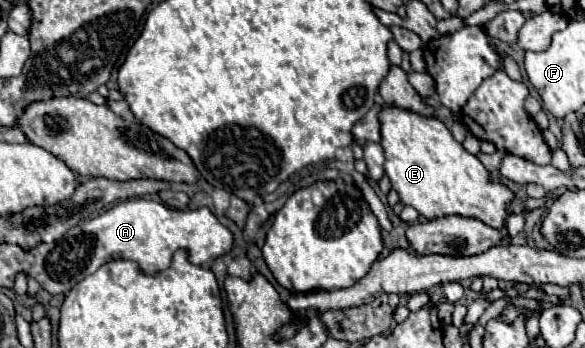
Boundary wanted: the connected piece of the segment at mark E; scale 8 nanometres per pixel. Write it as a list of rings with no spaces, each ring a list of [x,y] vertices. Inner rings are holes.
[[[384,104],[378,112],[380,120],[380,134],[382,134],[382,148],[386,154],[386,176],[392,182],[392,188],[398,192],[402,204],[408,204],[416,208],[424,218],[442,218],[450,214],[460,214],[460,216],[472,216],[482,222],[486,222],[492,228],[500,228],[504,220],[512,214],[512,192],[504,184],[496,184],[488,178],[488,172],[484,164],[468,154],[460,142],[456,142],[450,134],[450,130],[436,118],[416,114],[412,110],[404,110],[392,104]]]

